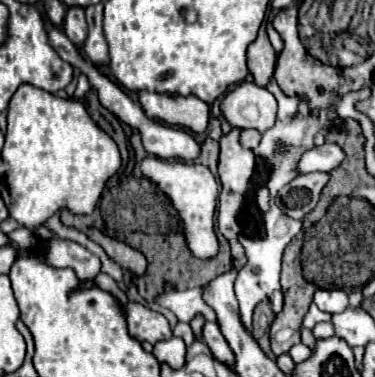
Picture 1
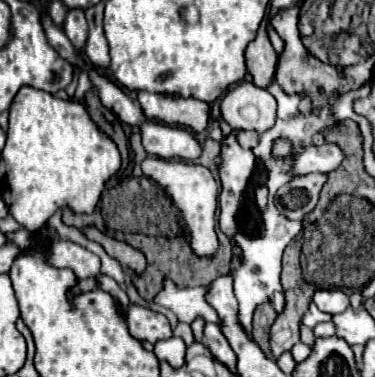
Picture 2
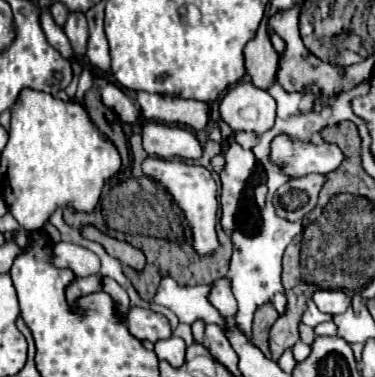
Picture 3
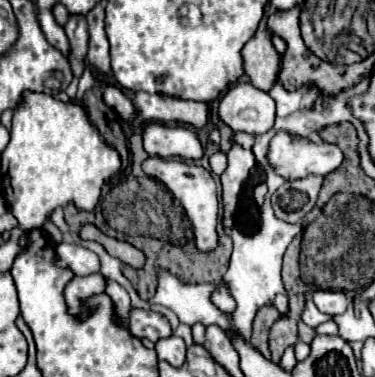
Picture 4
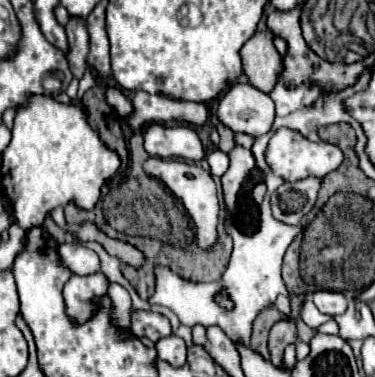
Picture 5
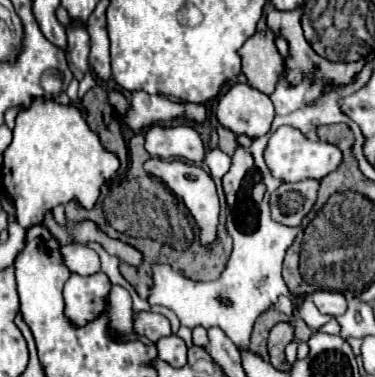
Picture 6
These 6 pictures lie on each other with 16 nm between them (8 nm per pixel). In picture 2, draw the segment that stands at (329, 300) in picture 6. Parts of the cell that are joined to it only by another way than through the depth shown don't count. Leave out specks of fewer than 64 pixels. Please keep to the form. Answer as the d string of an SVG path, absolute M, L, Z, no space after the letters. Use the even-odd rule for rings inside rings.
M316 290L314 294L314 304L322 310L322 312L328 312L328 314L338 314L338 312L344 312L350 302L348 302L348 296L340 290Z

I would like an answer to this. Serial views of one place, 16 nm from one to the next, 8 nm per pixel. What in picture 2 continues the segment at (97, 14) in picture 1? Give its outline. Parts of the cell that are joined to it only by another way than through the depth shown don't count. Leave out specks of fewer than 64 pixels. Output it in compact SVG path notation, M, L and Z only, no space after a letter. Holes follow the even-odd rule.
M104 2L94 4L92 8L86 10L88 40L86 40L86 46L84 46L84 56L96 68L106 68L110 64L108 42L106 42L104 30L102 30L102 14L104 14Z

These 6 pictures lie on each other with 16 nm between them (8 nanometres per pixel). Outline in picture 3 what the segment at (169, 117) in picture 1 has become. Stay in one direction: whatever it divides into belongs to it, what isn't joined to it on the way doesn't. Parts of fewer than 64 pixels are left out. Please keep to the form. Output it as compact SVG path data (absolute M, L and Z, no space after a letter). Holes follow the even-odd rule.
M138 92L136 100L146 120L156 120L166 124L184 124L196 132L206 128L206 122L208 122L206 102L192 100L192 98L186 100L178 96L150 94L150 92Z

